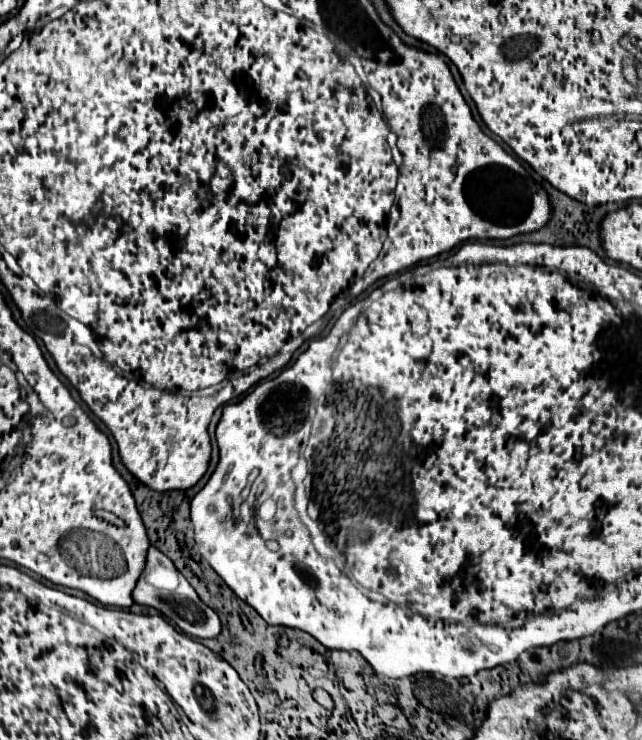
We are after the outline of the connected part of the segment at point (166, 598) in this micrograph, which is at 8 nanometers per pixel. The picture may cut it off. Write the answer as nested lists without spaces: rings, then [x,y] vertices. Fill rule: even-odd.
[[[149,547],[147,553],[147,569],[145,573],[139,577],[137,587],[133,589],[133,599],[139,605],[145,607],[153,607],[157,611],[161,611],[169,621],[173,621],[183,633],[193,635],[193,637],[217,637],[221,633],[221,621],[217,617],[217,613],[213,609],[209,609],[199,595],[195,593],[195,589],[189,585],[189,581],[175,569],[175,565],[171,563],[169,557],[165,557],[159,549]],[[147,573],[159,573],[159,581],[153,581],[147,577]]]

